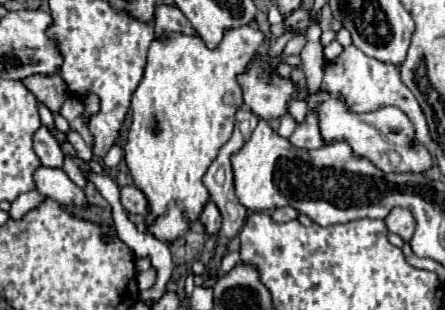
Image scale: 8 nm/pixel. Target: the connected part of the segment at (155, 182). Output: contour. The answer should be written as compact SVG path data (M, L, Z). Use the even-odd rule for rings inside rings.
M251 25L227 29L223 33L221 43L215 49L209 49L199 35L185 35L185 33L167 33L165 37L161 39L155 37L151 41L145 75L131 97L133 123L127 135L125 161L133 175L135 185L149 199L147 227L157 239L171 243L183 231L187 231L191 225L183 221L183 213L189 215L191 223L199 219L199 213L203 211L203 205L209 199L207 187L201 183L201 177L233 133L235 113L243 105L241 85L237 81L237 75L245 71L251 53L255 53L255 49L261 43L263 43L263 33Z

